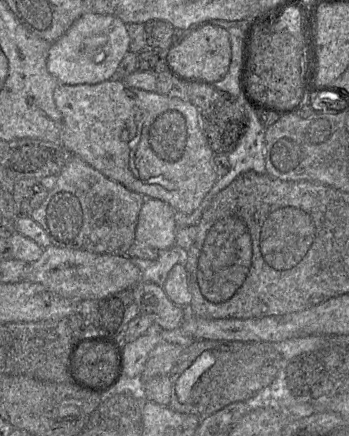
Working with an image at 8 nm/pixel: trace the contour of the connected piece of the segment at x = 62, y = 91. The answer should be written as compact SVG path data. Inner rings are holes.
M113 78L98 84L58 84L54 91L54 102L62 115L61 143L73 155L80 157L94 169L98 170L109 179L120 183L127 189L139 193L145 198L156 199L167 203L176 213L193 213L201 205L218 179L214 169L214 153L202 129L201 111L189 101L168 97L159 94L157 91L143 91L129 86L119 78Z

